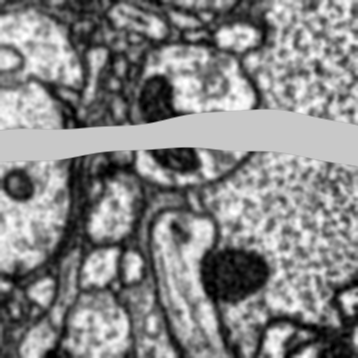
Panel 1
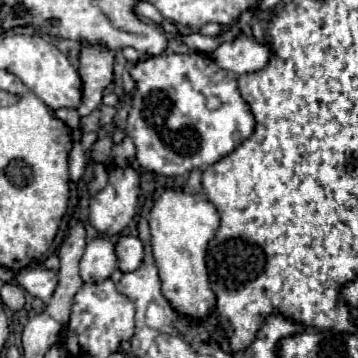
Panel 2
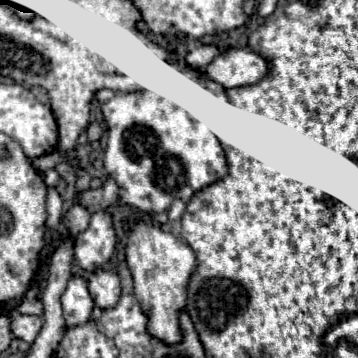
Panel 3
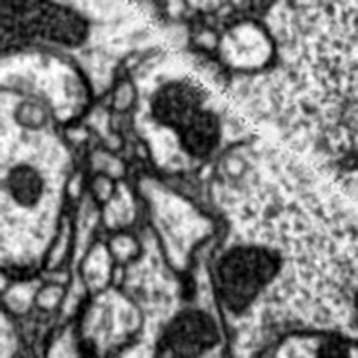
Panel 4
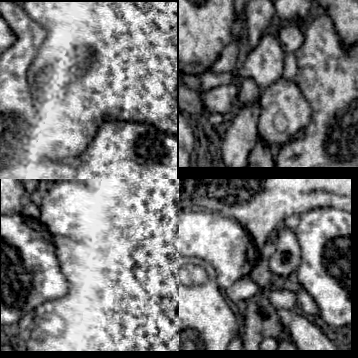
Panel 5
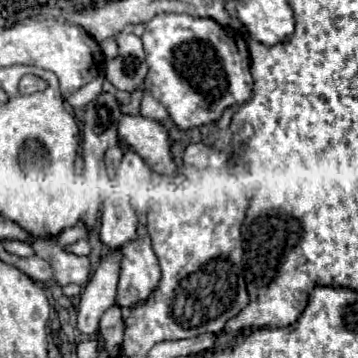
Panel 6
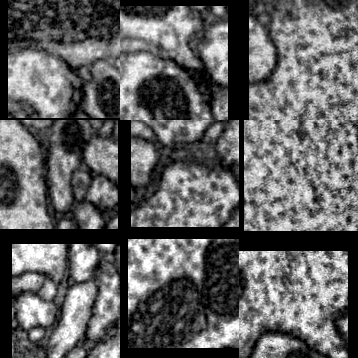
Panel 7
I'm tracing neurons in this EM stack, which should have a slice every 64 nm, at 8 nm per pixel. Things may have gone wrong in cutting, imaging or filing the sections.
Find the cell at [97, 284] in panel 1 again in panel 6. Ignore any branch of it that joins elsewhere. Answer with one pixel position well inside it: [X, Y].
[118, 222]

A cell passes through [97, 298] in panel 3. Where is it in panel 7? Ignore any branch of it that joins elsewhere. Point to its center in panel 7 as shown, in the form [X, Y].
[92, 224]

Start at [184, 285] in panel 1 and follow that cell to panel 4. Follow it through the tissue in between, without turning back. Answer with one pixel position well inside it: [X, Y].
[181, 225]

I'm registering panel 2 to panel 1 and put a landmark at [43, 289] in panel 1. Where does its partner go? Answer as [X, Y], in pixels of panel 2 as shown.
[44, 278]

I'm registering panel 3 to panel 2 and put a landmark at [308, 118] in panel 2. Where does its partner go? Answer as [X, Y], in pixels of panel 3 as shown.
[306, 121]

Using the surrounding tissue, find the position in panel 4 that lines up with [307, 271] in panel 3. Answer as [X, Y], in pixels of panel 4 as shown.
[335, 237]

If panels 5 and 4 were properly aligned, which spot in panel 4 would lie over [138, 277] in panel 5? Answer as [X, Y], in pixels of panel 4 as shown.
[311, 128]

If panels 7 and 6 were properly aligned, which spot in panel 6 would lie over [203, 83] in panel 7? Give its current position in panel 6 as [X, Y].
[242, 43]

